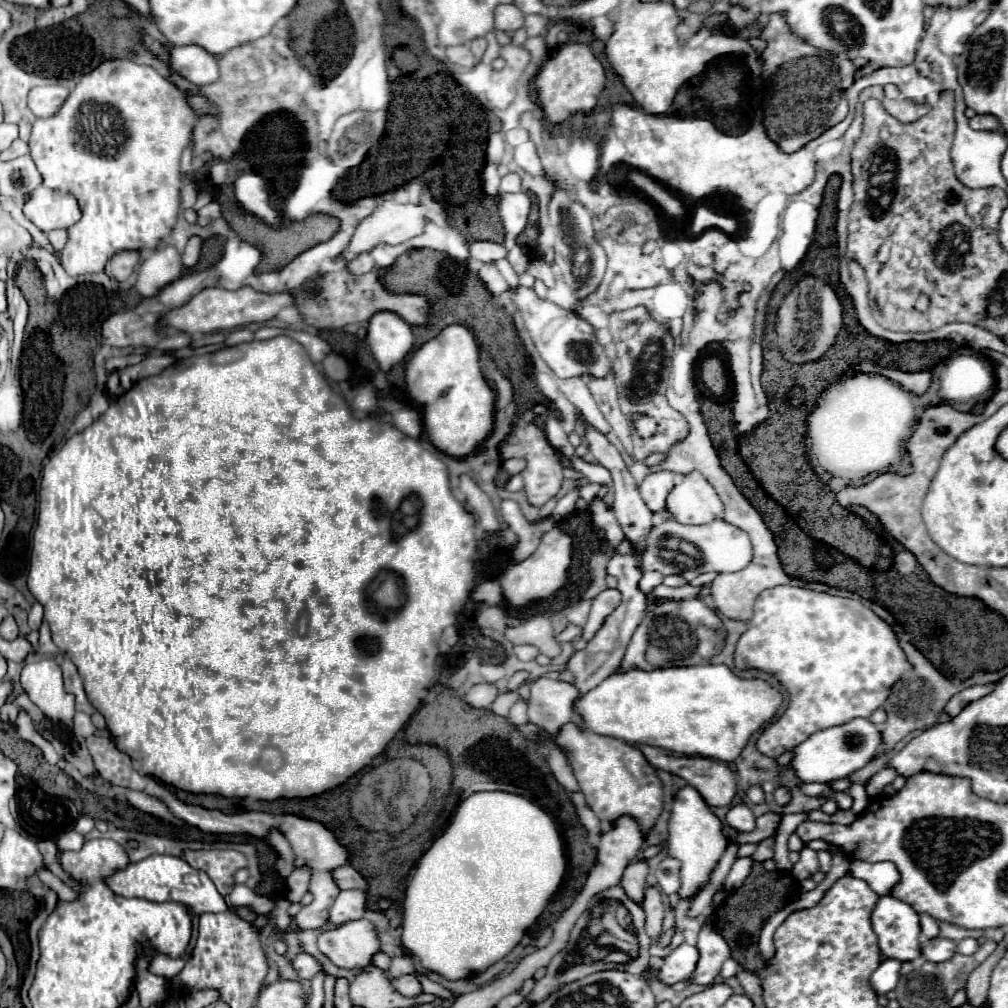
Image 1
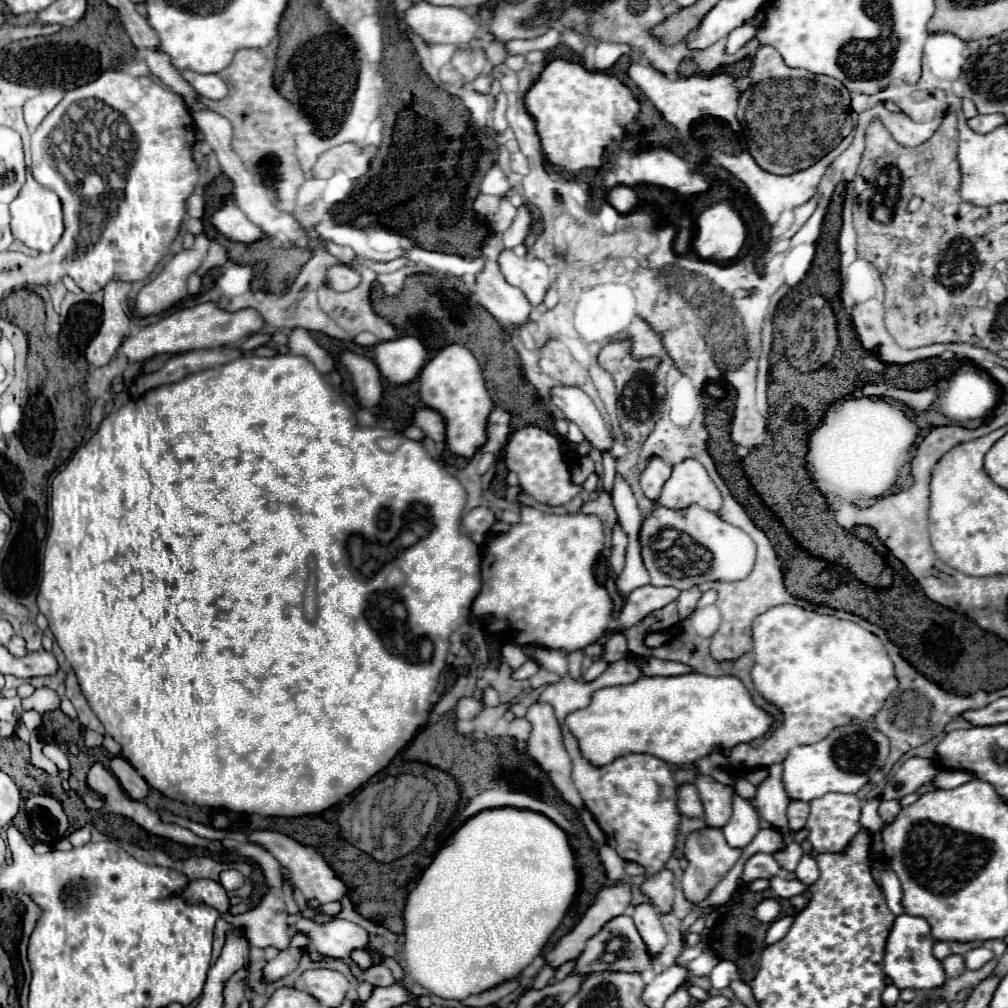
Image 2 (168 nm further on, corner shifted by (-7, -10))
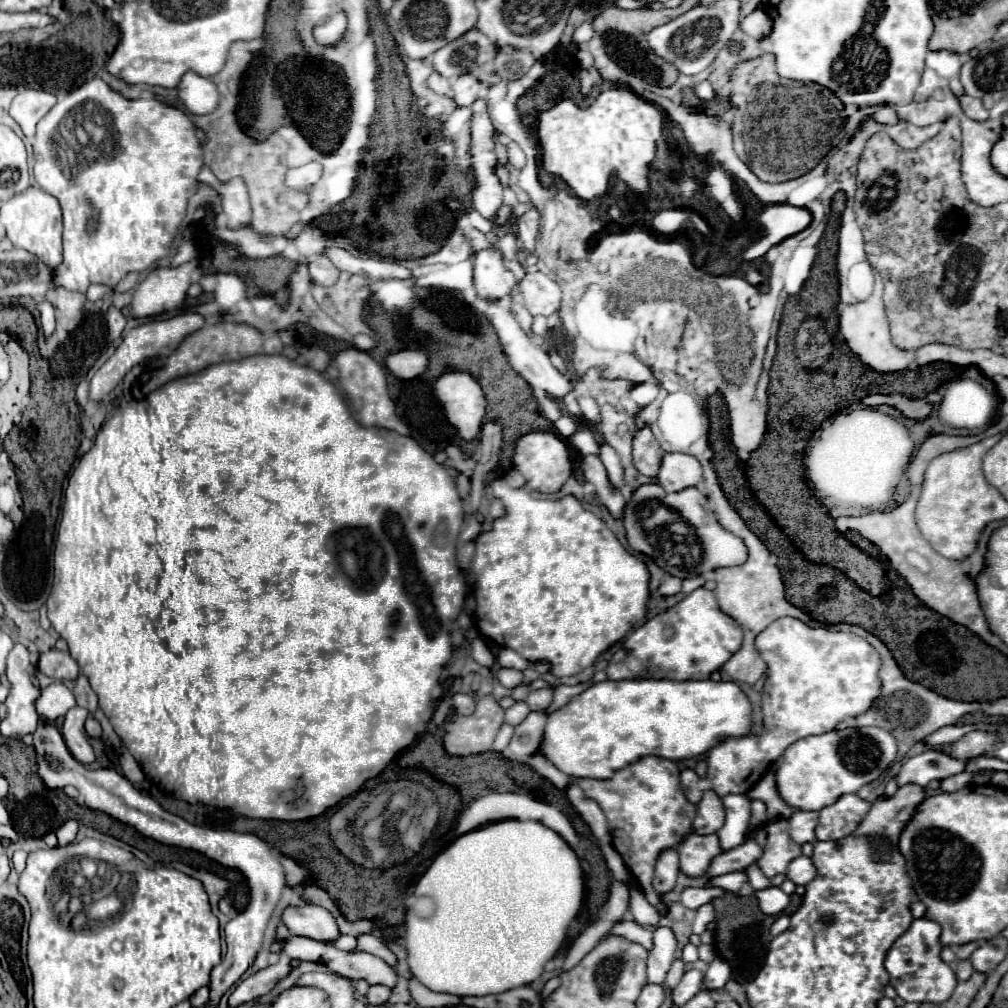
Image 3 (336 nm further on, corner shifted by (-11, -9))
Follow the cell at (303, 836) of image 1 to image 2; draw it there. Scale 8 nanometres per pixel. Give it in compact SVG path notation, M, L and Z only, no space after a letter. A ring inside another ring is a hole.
M295 934L293 940L291 940L291 944L289 944L289 948L283 950L283 952L279 952L271 962L265 964L261 980L265 984L271 984L271 982L275 982L275 980L285 978L287 974L291 974L297 968L299 960L301 960L301 956L303 956L303 952L307 948L307 944L309 944L309 938L305 934Z

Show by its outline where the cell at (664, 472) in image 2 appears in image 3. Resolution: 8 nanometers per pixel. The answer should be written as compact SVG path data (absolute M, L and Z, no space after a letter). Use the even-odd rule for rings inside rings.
M645 427L637 431L633 441L633 465L637 467L637 471L645 477L655 479L661 467L661 459L663 459L663 449L659 447L651 429Z

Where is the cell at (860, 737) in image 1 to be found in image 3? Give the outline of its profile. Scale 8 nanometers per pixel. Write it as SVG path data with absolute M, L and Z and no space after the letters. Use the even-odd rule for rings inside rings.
M847 727L811 735L787 747L779 769L779 793L793 809L819 811L843 793L857 793L865 783L875 781L895 759L897 741L881 727Z

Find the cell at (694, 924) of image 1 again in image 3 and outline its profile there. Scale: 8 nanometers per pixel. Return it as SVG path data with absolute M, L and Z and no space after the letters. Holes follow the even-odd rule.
M691 833L677 847L677 853L681 859L681 871L687 877L701 877L707 873L711 861L723 853L723 849L719 845L717 833L709 835Z

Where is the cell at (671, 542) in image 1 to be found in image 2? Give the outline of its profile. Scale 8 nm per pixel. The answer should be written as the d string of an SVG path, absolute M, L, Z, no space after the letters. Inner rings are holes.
M695 504L687 506L687 510L657 506L655 512L643 520L639 538L643 562L651 574L653 586L675 586L685 590L705 580L743 580L755 564L755 544L751 538L737 526L721 520L715 512ZM705 528L713 528L713 538L711 530Z

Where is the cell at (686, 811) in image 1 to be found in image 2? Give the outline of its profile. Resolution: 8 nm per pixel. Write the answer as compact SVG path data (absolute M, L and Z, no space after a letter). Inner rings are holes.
M681 784L679 794L677 794L677 806L679 812L689 816L689 818L701 818L703 816L703 806L699 800L699 792L695 790L693 784Z

